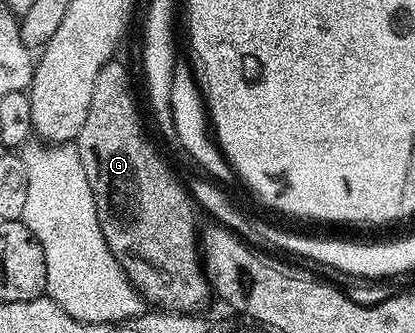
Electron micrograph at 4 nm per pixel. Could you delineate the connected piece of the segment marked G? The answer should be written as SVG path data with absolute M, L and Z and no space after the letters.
M108 61L95 77L87 116L75 142L79 163L83 163L87 183L91 183L91 195L95 195L95 211L99 227L103 231L103 239L107 239L107 247L111 247L129 282L141 292L142 298L150 306L167 313L193 315L211 297L211 286L203 272L203 262L199 256L199 224L197 225L197 217L193 214L195 205L186 186L181 186L173 178L164 159L153 150L152 143L148 141L133 97L129 73L119 61Z

